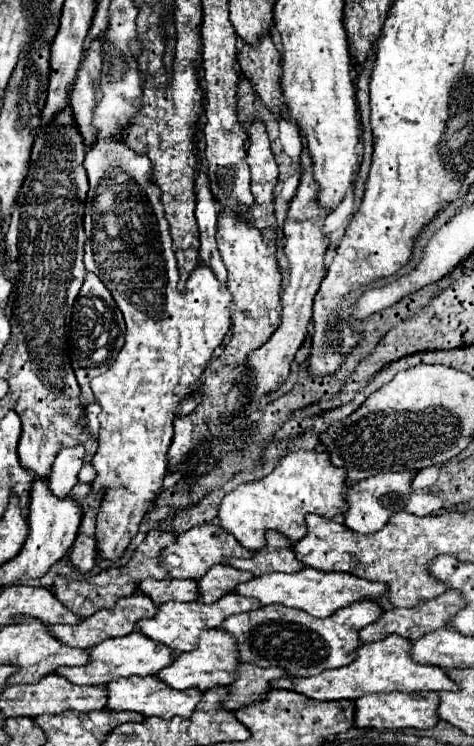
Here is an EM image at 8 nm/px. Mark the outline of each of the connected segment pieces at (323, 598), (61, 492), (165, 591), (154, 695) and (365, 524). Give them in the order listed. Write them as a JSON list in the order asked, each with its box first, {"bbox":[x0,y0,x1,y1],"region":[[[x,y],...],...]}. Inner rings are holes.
[{"bbox":[236,568,386,618],"region":[[[302,568],[292,574],[282,574],[282,572],[270,572],[256,576],[248,582],[242,582],[236,586],[238,594],[242,596],[252,596],[260,604],[284,604],[284,606],[294,606],[300,608],[316,618],[326,618],[334,614],[338,608],[352,604],[356,600],[372,600],[378,596],[386,594],[386,586],[378,582],[368,582],[352,574],[342,574],[342,572],[322,572],[316,568]]]},{"bbox":[50,446,84,498],"region":[[[64,446],[58,452],[50,474],[50,490],[54,492],[54,496],[66,498],[70,494],[70,490],[78,482],[76,476],[82,468],[82,460],[84,460],[84,446]]]},{"bbox":[138,578,198,606],"region":[[[146,578],[140,582],[138,590],[142,594],[146,594],[156,606],[176,600],[176,602],[194,602],[198,598],[198,588],[194,580],[172,580],[172,578],[164,578],[164,580],[154,580],[154,578]]]},{"bbox":[104,676,202,720],"region":[[[128,676],[128,678],[118,678],[108,684],[104,684],[108,692],[108,710],[132,710],[142,716],[158,716],[164,720],[170,720],[174,716],[188,718],[196,704],[202,698],[202,692],[188,688],[188,690],[172,690],[166,688],[166,684],[160,684],[160,680],[154,680],[154,676]]]},{"bbox":[344,470,412,534],"region":[[[402,470],[402,472],[376,474],[372,478],[352,484],[346,492],[348,510],[344,512],[344,526],[360,534],[372,534],[372,532],[382,530],[392,514],[404,510],[408,494],[410,494],[410,482],[412,482],[412,474]]]}]

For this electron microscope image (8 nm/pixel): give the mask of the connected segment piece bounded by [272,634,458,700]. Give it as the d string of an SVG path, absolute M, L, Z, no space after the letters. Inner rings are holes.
M386 636L384 640L374 640L370 644L362 644L356 650L356 658L352 664L334 668L334 670L324 670L318 676L310 678L290 678L284 676L276 682L272 682L276 688L284 690L294 690L300 692L308 698L314 700L356 700L364 694L370 692L418 692L418 690L456 690L458 686L446 676L446 672L438 666L422 666L414 660L410 660L410 642L402 636Z

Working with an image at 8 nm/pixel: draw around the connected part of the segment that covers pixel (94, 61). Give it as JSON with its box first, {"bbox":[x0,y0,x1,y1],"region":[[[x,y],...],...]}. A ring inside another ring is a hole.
{"bbox":[68,40,102,146],"region":[[[92,40],[90,48],[86,50],[80,70],[76,74],[76,80],[72,84],[72,90],[68,94],[70,106],[74,108],[74,116],[78,116],[78,126],[82,128],[82,138],[86,140],[86,146],[90,144],[90,136],[94,136],[94,128],[90,128],[94,104],[100,100],[98,92],[98,72],[102,68],[102,56],[100,56],[100,40]]]}

